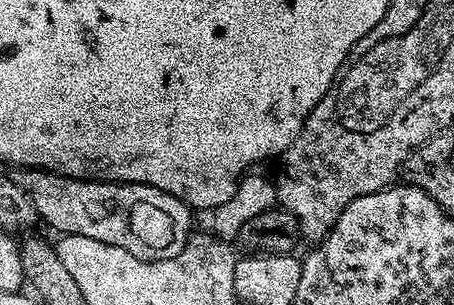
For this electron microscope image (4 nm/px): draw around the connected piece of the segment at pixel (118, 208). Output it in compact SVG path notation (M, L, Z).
M26 168L19 174L22 175L17 175L16 181L34 206L35 215L58 230L59 235L92 236L92 240L100 240L100 244L116 244L116 248L124 248L132 252L132 256L149 262L176 256L190 239L191 207L168 192L160 192L160 188L135 182L89 182L83 178L65 178L62 174L53 174L51 170Z

